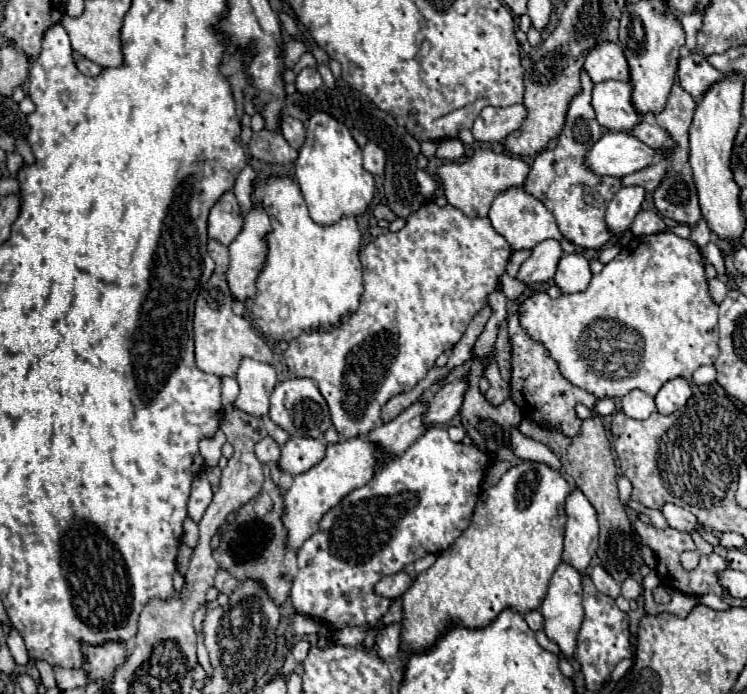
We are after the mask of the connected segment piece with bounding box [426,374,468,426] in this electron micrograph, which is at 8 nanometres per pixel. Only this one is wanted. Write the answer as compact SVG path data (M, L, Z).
M468 374L442 386L428 404L426 424L430 424L430 426L446 424L460 410L464 396L466 396L466 390L468 390Z

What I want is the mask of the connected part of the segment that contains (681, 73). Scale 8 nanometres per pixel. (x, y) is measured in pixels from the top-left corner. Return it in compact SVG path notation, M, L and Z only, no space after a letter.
M686 54L680 58L678 64L678 80L682 88L700 100L716 82L724 80L726 76L712 68L702 54Z

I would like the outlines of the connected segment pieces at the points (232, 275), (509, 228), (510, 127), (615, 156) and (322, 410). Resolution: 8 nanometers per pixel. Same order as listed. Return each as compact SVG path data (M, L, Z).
M258 202L244 216L242 232L228 246L228 250L230 250L230 268L228 268L226 276L228 276L230 292L234 294L236 300L246 300L246 298L256 294L256 280L258 280L258 276L260 276L260 272L266 264L266 258L268 258L268 244L266 244L268 234L270 234L270 218L268 218L266 210L262 208L262 204Z
M510 188L506 190L504 194L500 194L490 212L488 212L488 218L492 222L492 228L506 238L506 242L514 248L514 250L530 250L534 248L538 242L548 239L556 239L561 243L564 253L573 254L579 253L583 255L587 260L598 260L598 252L592 249L581 249L575 247L571 242L567 241L556 228L554 224L554 218L552 214L544 208L542 202L534 200L532 196L526 196L526 192L522 192L522 188Z
M514 104L506 108L484 108L472 126L472 134L480 142L502 142L506 136L516 132L526 120L528 110L524 104Z
M606 132L586 156L586 164L600 176L628 176L648 168L656 152L628 132Z
M290 378L278 384L270 396L270 418L280 428L288 430L292 436L322 438L324 432L332 426L328 404L320 394L316 382L310 378Z

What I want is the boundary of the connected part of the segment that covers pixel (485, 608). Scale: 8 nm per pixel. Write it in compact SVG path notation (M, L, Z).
M522 462L512 466L498 484L482 490L472 524L466 532L438 556L432 568L416 576L414 586L402 598L404 618L402 624L402 640L400 640L400 662L402 668L408 662L408 656L414 652L426 652L436 646L436 642L454 626L464 628L486 628L496 616L512 608L518 614L526 614L530 610L538 610L546 592L550 578L556 566L562 562L564 550L564 526L560 524L560 514L564 512L564 498L570 492L568 480L538 462Z

